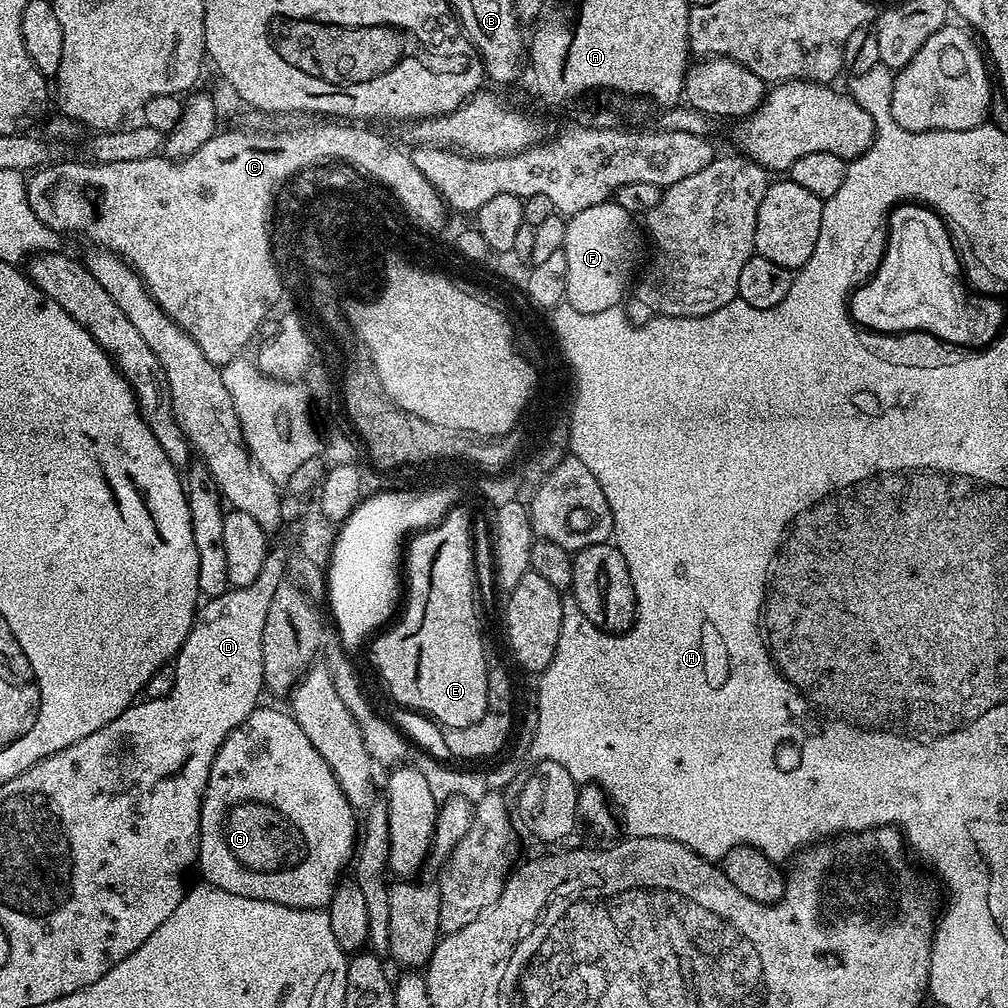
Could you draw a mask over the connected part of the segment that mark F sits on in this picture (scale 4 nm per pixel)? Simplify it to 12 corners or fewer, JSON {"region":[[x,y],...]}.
{"region":[[612,200],[567,217],[566,294],[582,314],[637,275],[637,217]]}

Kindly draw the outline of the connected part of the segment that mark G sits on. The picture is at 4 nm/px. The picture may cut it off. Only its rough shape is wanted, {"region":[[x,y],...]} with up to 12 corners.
{"region":[[291,711],[210,766],[198,869],[324,910],[358,816]]}

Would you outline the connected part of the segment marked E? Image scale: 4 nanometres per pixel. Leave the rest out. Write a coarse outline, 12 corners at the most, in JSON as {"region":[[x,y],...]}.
{"region":[[472,520],[407,541],[404,617],[371,641],[400,706],[489,711]]}

